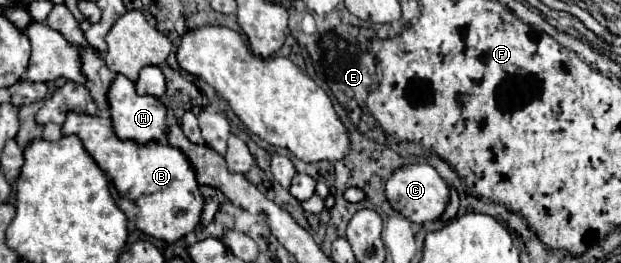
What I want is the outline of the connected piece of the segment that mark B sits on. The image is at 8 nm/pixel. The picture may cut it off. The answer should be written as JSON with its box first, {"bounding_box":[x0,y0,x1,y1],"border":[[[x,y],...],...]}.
{"bounding_box":[62,112,204,242],"border":[[[76,112],[68,114],[62,124],[62,134],[76,134],[82,140],[84,148],[114,184],[116,206],[138,230],[148,236],[174,242],[198,226],[204,198],[198,190],[194,172],[190,170],[188,158],[178,148],[160,142],[136,144],[132,140],[120,140],[114,134],[112,120],[108,116],[88,116]]]}

